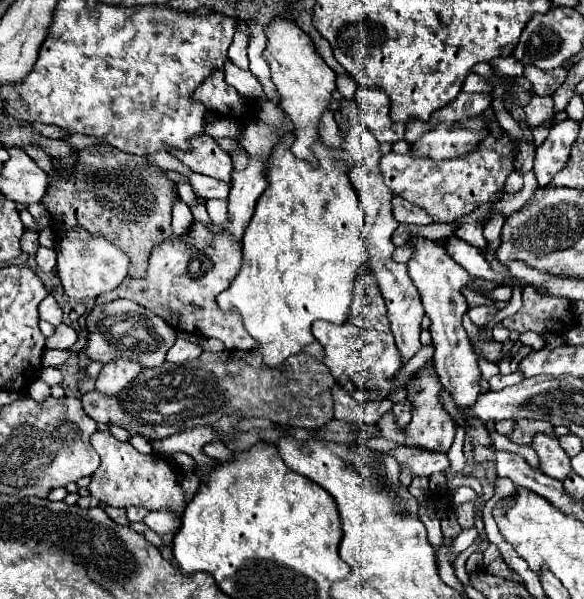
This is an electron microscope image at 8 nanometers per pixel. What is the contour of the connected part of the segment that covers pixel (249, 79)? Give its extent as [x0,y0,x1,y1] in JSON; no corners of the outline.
[225,61,265,100]

